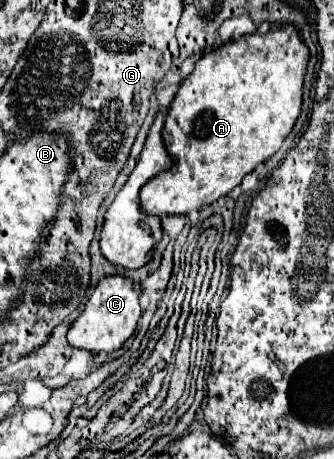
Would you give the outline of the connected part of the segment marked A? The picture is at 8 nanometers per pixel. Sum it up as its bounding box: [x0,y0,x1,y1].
[140,24,310,216]

